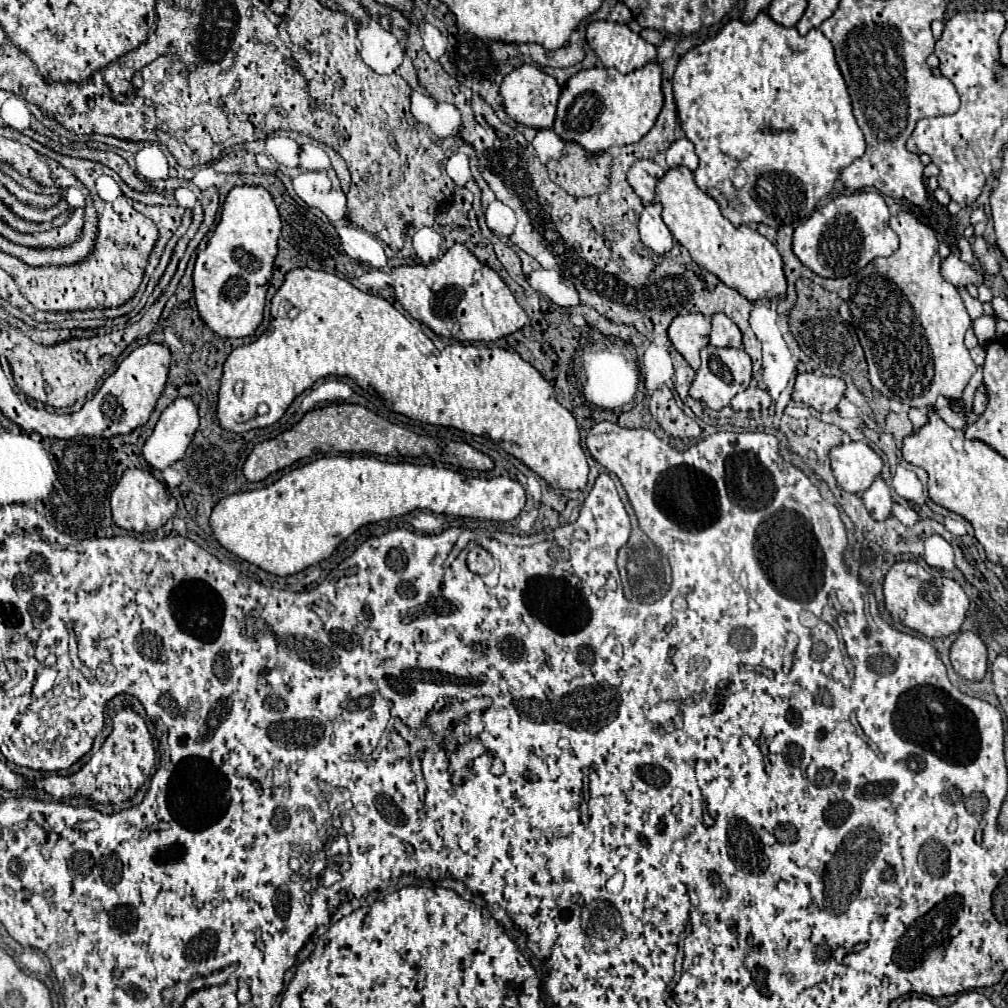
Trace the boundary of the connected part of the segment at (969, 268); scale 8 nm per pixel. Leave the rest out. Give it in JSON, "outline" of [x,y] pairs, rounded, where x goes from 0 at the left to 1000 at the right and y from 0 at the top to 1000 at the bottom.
{"outline":[[[941,253],[936,261],[934,261],[934,273],[941,279],[941,281],[945,281],[947,285],[951,285],[951,283],[961,283],[961,281],[965,281],[965,283],[975,283],[975,279],[977,279],[977,275],[975,275],[975,271],[971,271],[965,263],[959,263],[959,261],[955,261],[949,253]]]}

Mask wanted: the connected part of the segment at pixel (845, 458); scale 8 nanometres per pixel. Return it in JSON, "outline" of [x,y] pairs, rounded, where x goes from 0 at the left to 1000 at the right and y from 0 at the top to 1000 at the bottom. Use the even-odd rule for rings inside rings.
{"outline":[[[842,438],[822,447],[830,479],[840,489],[856,489],[874,469],[874,453],[856,438]]]}

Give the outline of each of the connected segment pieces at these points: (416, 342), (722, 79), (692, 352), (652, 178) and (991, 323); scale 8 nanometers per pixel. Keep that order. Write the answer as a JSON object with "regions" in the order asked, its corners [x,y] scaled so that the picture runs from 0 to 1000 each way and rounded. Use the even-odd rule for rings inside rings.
{"regions":[[[[307,265],[287,269],[283,281],[271,293],[265,332],[267,334],[257,334],[253,340],[235,344],[221,362],[215,402],[215,414],[221,426],[239,430],[267,424],[277,418],[289,398],[314,376],[336,372],[348,374],[358,386],[390,398],[390,408],[406,416],[451,424],[467,432],[483,432],[527,467],[537,471],[549,485],[570,487],[582,481],[584,461],[570,414],[551,396],[545,378],[511,348],[459,340],[449,340],[436,348],[416,324],[410,324],[380,295],[364,293],[334,273]]],[[[753,11],[745,23],[737,23],[735,19],[723,21],[717,25],[717,29],[707,39],[701,39],[699,43],[682,51],[672,64],[672,70],[668,76],[668,92],[670,92],[672,114],[674,114],[678,132],[684,140],[688,140],[689,152],[693,156],[693,166],[689,170],[689,182],[695,189],[699,189],[713,201],[715,211],[727,223],[759,221],[759,223],[773,225],[773,223],[785,223],[785,221],[793,221],[795,217],[801,217],[809,209],[811,201],[816,195],[820,195],[822,189],[826,188],[826,182],[832,176],[832,168],[846,162],[850,156],[854,156],[858,152],[858,138],[856,138],[856,132],[854,132],[848,116],[846,116],[844,98],[842,98],[840,84],[836,80],[836,74],[834,74],[830,59],[828,59],[826,43],[813,29],[805,29],[801,35],[793,35],[793,31],[789,27],[777,27],[777,25],[769,23],[761,11]],[[729,168],[737,168],[741,172],[739,184],[735,188],[729,188],[725,182],[725,170],[729,170]],[[729,197],[735,199],[733,207],[729,207]]],[[[695,311],[672,313],[664,322],[664,336],[680,358],[693,366],[693,348],[703,340],[705,318]]],[[[634,158],[626,164],[626,168],[622,172],[622,180],[640,201],[646,201],[646,199],[650,199],[650,182],[658,174],[660,174],[660,170],[650,160]]],[[[973,313],[971,316],[965,318],[965,328],[967,328],[973,342],[979,342],[979,340],[987,338],[987,334],[989,334],[987,332],[989,318],[991,318],[989,313]]]]}

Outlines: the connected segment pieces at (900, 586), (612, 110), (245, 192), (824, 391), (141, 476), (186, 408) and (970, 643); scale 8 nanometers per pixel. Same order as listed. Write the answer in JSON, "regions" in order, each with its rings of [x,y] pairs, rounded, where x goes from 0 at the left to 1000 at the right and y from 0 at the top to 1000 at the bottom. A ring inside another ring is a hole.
{"regions":[[[[892,557],[880,566],[876,578],[878,604],[886,614],[918,632],[941,632],[949,628],[961,604],[961,594],[953,580],[941,572],[926,572],[918,564],[912,564],[908,572],[902,572],[899,568],[902,558],[904,557]]],[[[646,61],[628,72],[614,72],[606,66],[586,66],[570,72],[557,90],[549,130],[578,144],[584,152],[594,152],[608,144],[632,142],[650,124],[658,108],[656,63]]],[[[231,186],[221,201],[219,219],[201,249],[201,265],[193,265],[191,283],[199,316],[221,334],[245,334],[261,318],[265,281],[271,273],[279,215],[265,188]]],[[[791,370],[787,398],[803,402],[811,408],[826,408],[834,398],[838,388],[838,378],[832,374],[809,372],[809,370]]],[[[126,465],[116,479],[114,487],[110,489],[110,507],[112,515],[118,523],[126,527],[136,527],[136,529],[150,529],[156,523],[164,521],[168,513],[172,513],[176,505],[176,497],[172,491],[168,491],[166,483],[156,477],[148,467],[144,465]]],[[[176,394],[160,410],[150,434],[142,441],[142,453],[152,465],[164,465],[178,457],[197,426],[197,402],[189,394]]],[[[955,626],[943,640],[943,660],[953,672],[973,676],[979,668],[977,638],[965,626]]]]}

